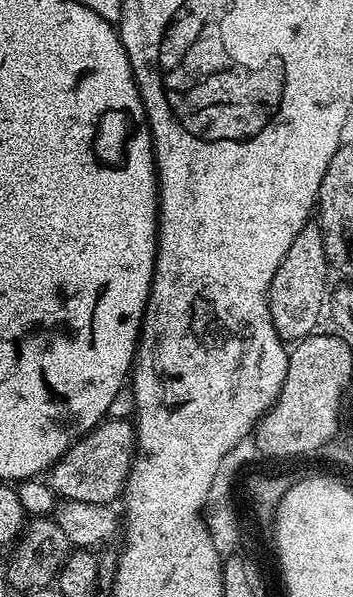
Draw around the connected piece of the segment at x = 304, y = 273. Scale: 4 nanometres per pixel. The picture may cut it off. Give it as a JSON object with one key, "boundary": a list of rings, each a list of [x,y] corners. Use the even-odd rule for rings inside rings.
{"boundary":[[[308,224],[292,240],[292,248],[284,252],[280,268],[270,281],[270,315],[276,332],[287,344],[293,344],[299,338],[307,338],[319,329],[318,321],[322,318],[322,301],[327,301],[326,270],[328,263],[324,252],[322,229],[316,224]]]}

